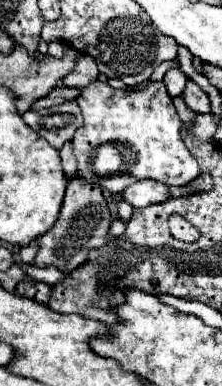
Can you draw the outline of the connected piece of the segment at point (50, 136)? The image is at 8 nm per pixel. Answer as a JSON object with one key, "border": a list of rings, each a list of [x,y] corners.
{"border":[[[67,101],[49,109],[29,109],[23,115],[23,121],[49,145],[61,149],[63,143],[69,141],[73,133],[81,127],[83,117],[79,105],[75,101]]]}

